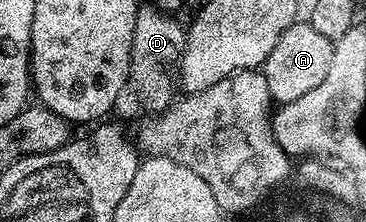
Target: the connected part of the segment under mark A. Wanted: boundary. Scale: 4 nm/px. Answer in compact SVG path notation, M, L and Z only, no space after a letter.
M297 20L277 40L273 52L269 52L266 62L261 67L261 73L267 77L271 97L276 103L282 104L301 100L307 92L313 92L324 82L331 72L335 60L336 43L321 35L311 26L310 21Z

